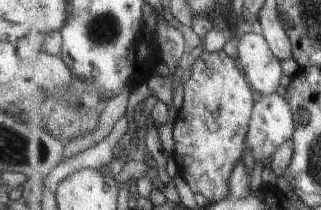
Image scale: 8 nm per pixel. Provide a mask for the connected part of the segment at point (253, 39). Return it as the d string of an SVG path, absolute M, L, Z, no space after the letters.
M259 27L242 37L239 56L251 84L263 96L273 94L283 86L283 59L279 58Z

